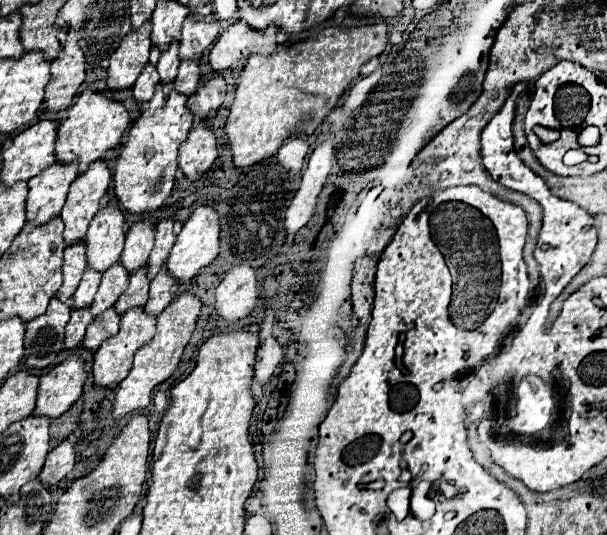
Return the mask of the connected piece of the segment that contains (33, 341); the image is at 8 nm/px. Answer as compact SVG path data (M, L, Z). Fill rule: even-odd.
M53 298L49 308L37 320L25 324L25 364L27 368L49 368L65 350L65 324L71 318L71 306Z

